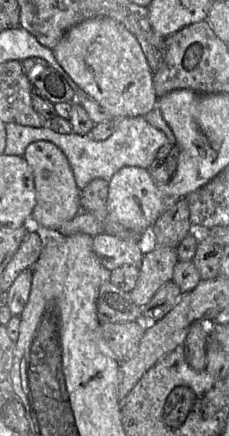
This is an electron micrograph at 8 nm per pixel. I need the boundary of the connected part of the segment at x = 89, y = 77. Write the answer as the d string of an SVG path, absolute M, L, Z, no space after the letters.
M109 17L84 20L71 27L52 52L72 80L113 118L144 117L157 107L153 71L133 34Z

